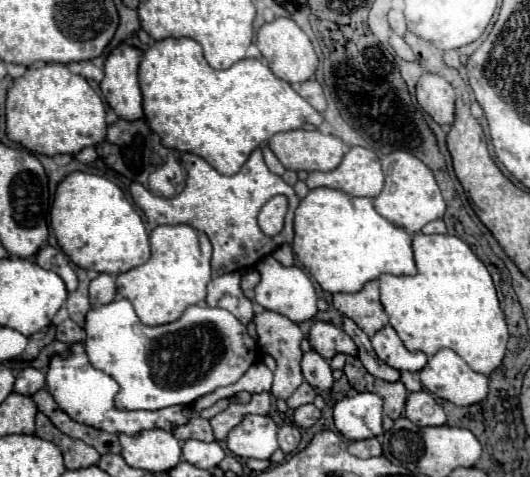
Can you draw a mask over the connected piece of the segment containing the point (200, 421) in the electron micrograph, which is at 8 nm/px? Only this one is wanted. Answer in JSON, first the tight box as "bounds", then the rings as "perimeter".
{"bounds":[173,417,215,443],"perimeter":[[[191,417],[189,423],[181,425],[181,429],[175,429],[173,435],[179,441],[187,441],[187,439],[199,439],[199,441],[205,441],[205,443],[213,443],[215,441],[213,429],[211,429],[209,421],[203,419],[203,417]]]}

